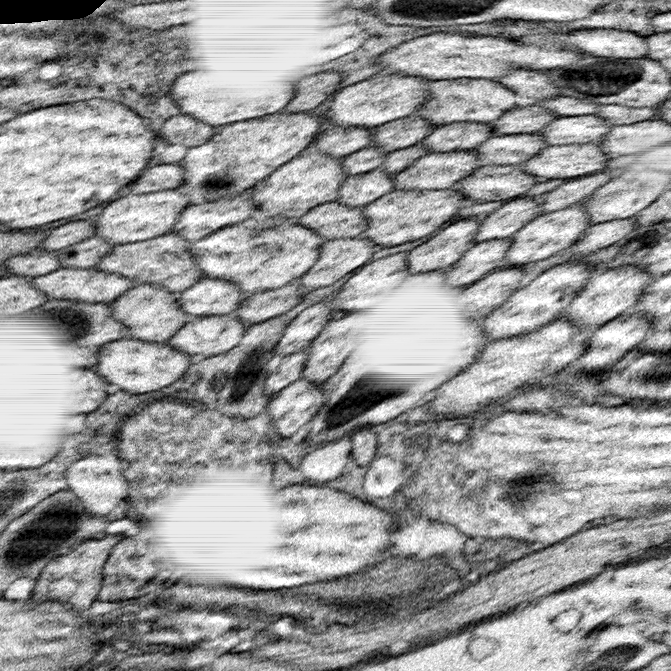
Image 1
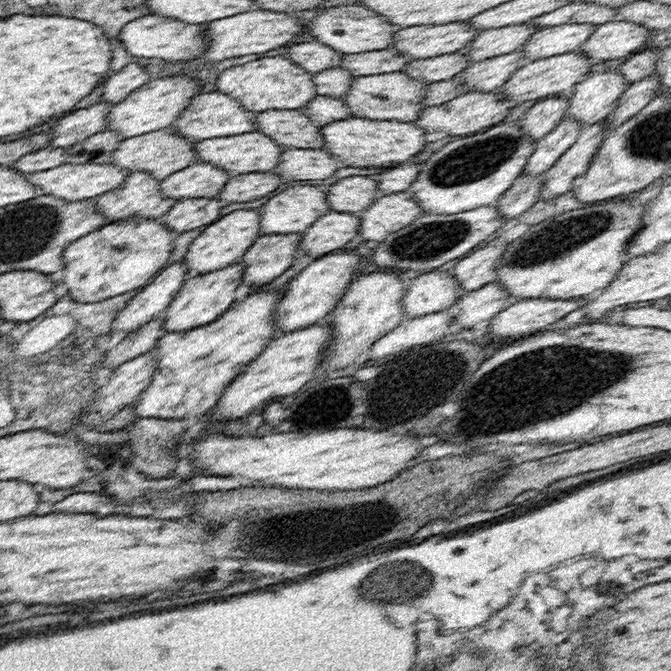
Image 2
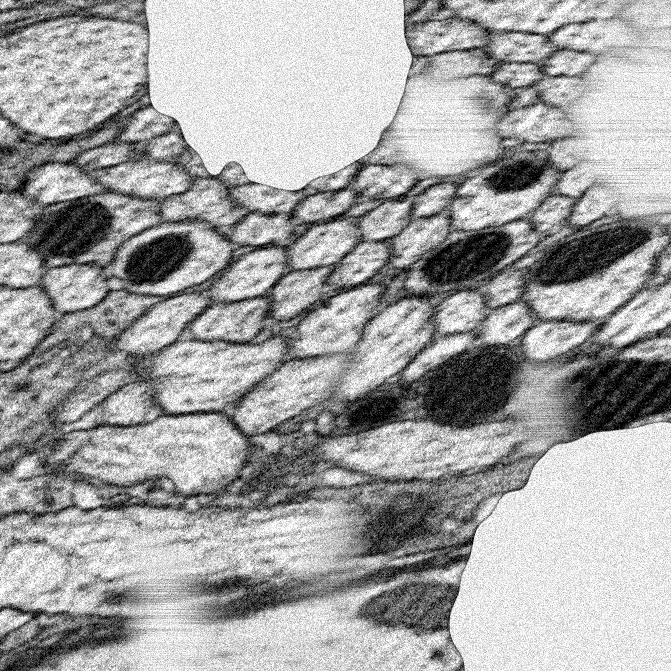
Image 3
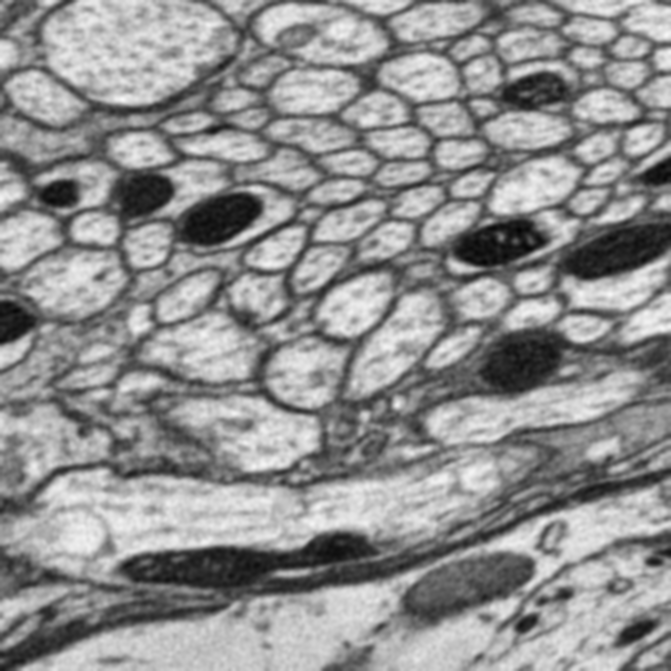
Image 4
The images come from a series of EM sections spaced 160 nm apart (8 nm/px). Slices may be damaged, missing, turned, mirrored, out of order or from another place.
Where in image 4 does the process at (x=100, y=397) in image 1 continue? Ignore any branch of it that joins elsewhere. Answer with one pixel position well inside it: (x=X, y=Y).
(x=147, y=246)

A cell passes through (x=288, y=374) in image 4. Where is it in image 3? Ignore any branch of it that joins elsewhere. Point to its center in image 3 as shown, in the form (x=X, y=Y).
(x=297, y=385)

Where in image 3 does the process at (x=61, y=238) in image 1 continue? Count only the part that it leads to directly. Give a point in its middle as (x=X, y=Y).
(x=158, y=120)

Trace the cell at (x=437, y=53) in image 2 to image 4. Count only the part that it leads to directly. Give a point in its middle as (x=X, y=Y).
(x=581, y=30)

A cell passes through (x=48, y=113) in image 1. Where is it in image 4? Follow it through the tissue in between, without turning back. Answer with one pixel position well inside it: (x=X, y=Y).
(x=126, y=49)

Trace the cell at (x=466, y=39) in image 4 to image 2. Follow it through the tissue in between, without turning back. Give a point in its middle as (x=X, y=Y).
(x=313, y=57)

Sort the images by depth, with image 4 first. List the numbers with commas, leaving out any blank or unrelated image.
4, 3, 2, 1

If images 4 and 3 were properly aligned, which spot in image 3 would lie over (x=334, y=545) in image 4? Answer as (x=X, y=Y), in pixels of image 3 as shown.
(x=263, y=572)

